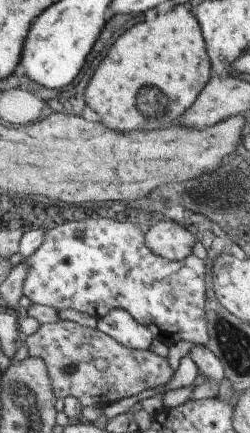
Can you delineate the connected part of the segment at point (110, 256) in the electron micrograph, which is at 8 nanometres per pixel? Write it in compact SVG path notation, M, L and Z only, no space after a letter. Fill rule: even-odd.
M90 217L87 220L73 220L68 221L57 228L46 232L43 245L32 255L26 259L31 265L31 272L28 276L25 285L25 295L36 304L44 304L60 309L76 309L82 313L88 313L97 319L109 316L114 310L125 309L128 310L142 325L149 327L154 333L155 337L166 343L168 346L174 346L180 341L192 341L194 343L208 345L211 340L211 327L208 319L208 263L204 259L200 259L198 255L191 255L187 260L175 262L168 258L158 255L147 242L147 233L136 223L132 221L122 221L122 219L97 218ZM78 231L84 231L85 239L78 237Z

